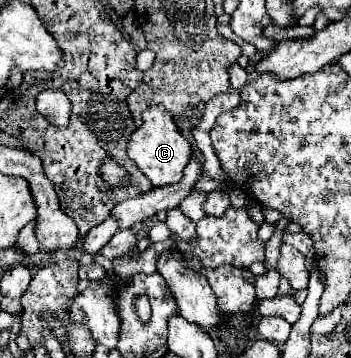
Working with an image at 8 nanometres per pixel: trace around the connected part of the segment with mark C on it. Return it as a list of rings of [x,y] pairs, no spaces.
[[[152,105],[152,109],[146,109],[142,113],[142,125],[130,135],[128,145],[128,157],[138,165],[138,169],[152,181],[152,185],[174,185],[182,179],[182,171],[190,161],[192,145],[188,139],[182,137],[174,117],[162,107]]]

